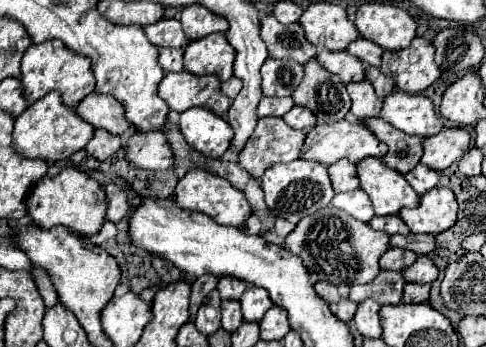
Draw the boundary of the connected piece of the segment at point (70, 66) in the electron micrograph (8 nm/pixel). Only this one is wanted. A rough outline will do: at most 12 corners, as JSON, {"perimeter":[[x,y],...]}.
{"perimeter":[[60,40],[32,44],[20,82],[30,104],[58,90],[74,108],[94,90],[90,60]]}

